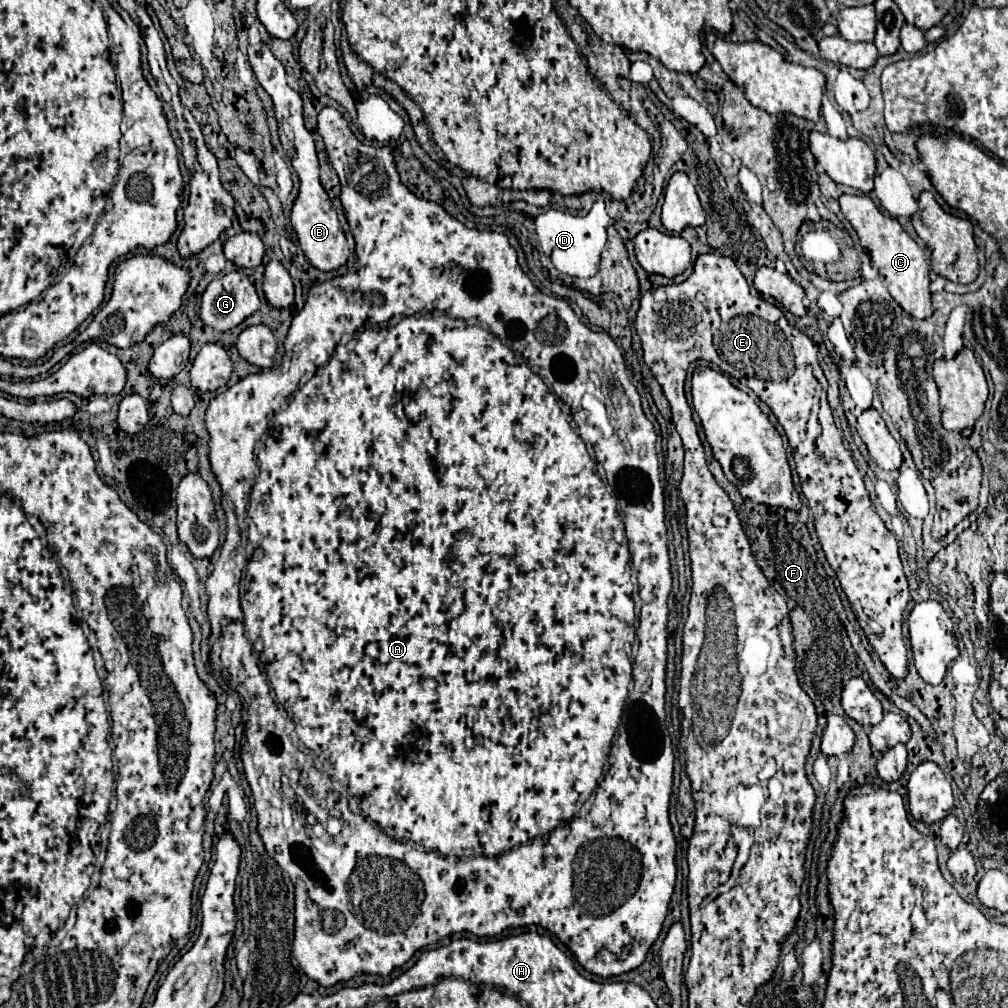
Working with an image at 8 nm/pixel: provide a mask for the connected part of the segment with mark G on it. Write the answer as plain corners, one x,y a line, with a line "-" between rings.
242,271
216,277
202,293
200,317
206,325
228,331
260,309
256,287

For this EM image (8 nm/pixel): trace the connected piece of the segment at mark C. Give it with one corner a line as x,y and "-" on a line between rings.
842,195
840,207
844,217
858,233
862,247
868,251
872,259
872,267
878,269
880,279
888,289
888,293
892,295
892,299
910,317
928,319
932,315
932,303
930,303
930,259
926,255
926,249
922,249
894,217
882,213
868,195

